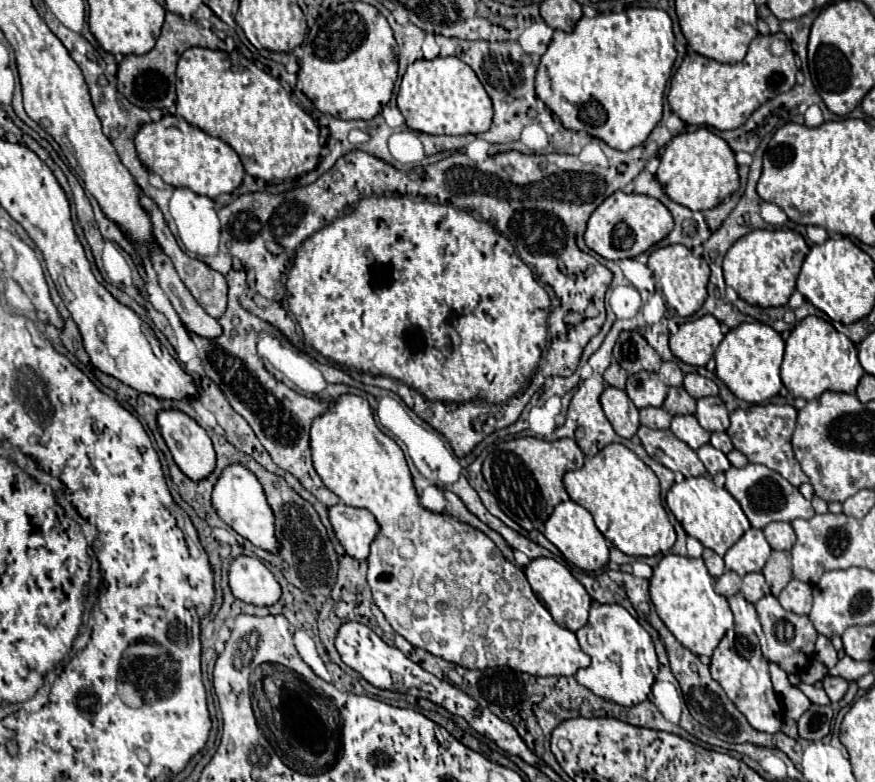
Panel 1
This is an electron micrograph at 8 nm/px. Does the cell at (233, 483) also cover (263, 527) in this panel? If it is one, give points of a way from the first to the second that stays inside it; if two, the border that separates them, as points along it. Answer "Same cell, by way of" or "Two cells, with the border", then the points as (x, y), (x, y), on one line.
Same cell, by way of (252, 504)

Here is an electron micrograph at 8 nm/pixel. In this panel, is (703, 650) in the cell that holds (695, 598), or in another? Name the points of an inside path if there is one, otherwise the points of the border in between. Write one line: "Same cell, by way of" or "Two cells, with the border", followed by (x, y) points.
Same cell, by way of (699, 621)

